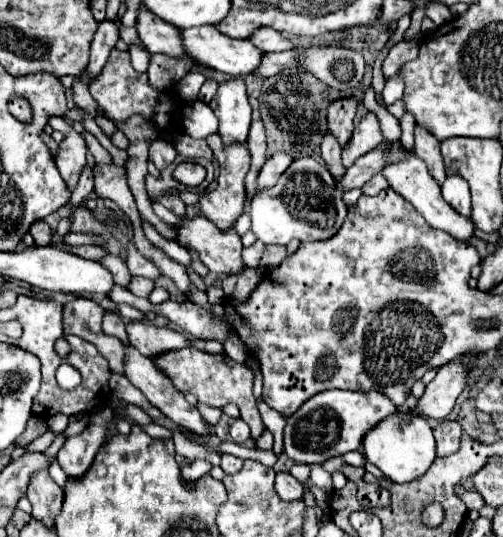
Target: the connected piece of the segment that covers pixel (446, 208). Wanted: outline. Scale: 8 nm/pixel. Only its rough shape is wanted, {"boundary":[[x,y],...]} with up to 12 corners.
{"boundary":[[414,152],[382,168],[430,226],[468,240],[474,224],[442,198]]}

